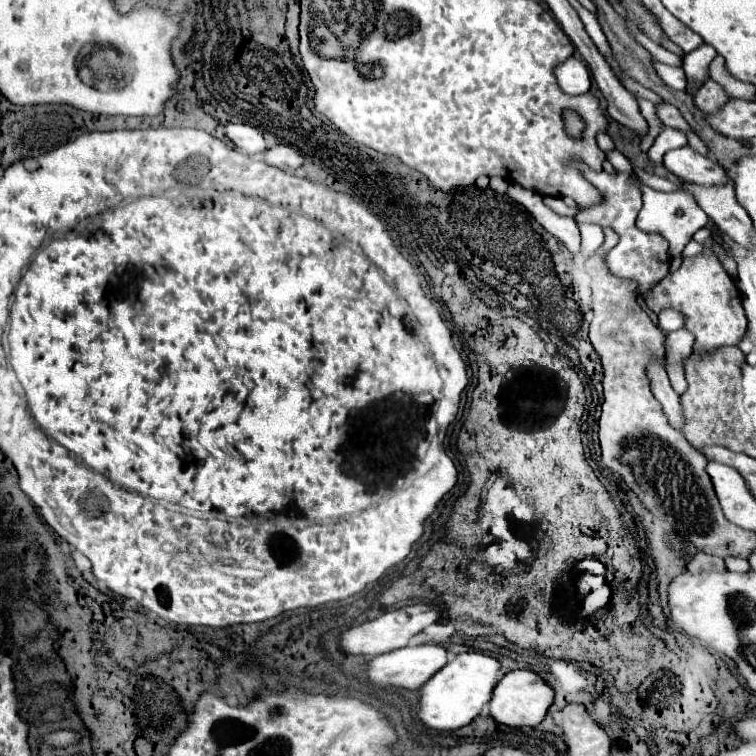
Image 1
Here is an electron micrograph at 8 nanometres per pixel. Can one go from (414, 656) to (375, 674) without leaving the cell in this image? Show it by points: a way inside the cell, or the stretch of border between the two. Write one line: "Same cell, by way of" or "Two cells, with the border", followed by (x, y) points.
Same cell, by way of (395, 663)

